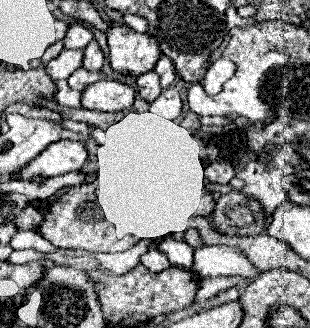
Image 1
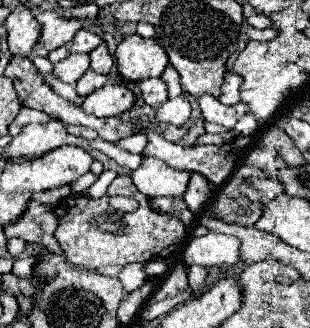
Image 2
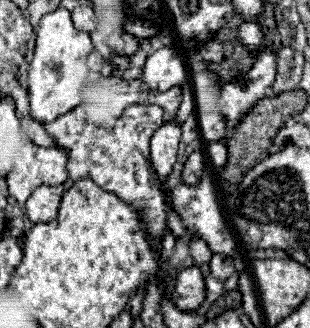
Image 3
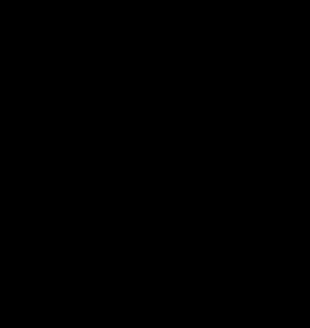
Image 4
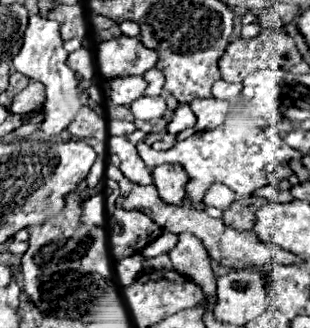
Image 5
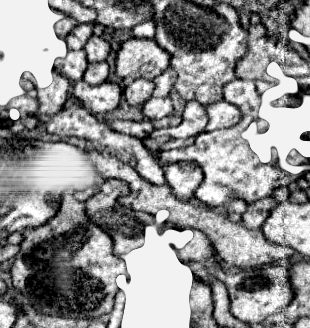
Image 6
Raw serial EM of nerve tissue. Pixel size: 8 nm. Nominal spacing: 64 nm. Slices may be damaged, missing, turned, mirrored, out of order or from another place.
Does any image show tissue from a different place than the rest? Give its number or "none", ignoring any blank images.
3

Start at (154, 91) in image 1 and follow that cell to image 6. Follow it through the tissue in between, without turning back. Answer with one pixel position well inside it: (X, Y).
(138, 91)

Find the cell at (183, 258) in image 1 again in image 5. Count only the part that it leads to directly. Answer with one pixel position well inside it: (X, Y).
(164, 244)

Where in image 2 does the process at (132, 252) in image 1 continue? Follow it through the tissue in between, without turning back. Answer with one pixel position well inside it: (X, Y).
(133, 278)

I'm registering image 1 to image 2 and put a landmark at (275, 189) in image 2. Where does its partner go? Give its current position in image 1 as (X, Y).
(283, 196)

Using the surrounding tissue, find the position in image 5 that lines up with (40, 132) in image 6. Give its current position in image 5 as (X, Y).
(55, 131)

